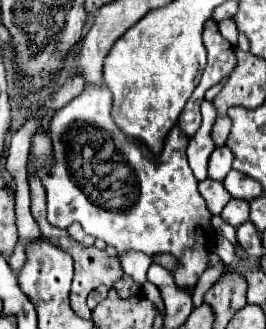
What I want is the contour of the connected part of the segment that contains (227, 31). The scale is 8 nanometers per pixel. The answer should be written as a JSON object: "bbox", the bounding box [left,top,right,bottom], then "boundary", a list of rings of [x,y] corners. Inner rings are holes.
{"bbox":[218,19,238,45],"boundary":[[[228,19],[228,21],[220,21],[220,23],[218,23],[218,29],[220,29],[220,33],[222,33],[232,45],[236,45],[238,29],[236,29],[236,23],[234,23],[232,19]]]}

